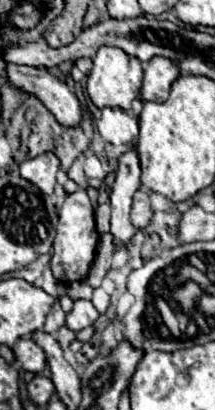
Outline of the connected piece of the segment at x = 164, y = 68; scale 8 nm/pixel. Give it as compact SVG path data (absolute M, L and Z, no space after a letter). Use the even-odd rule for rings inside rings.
M156 56L148 62L148 68L144 70L142 88L140 88L140 100L142 102L164 102L168 100L170 86L178 78L178 66L176 62Z

